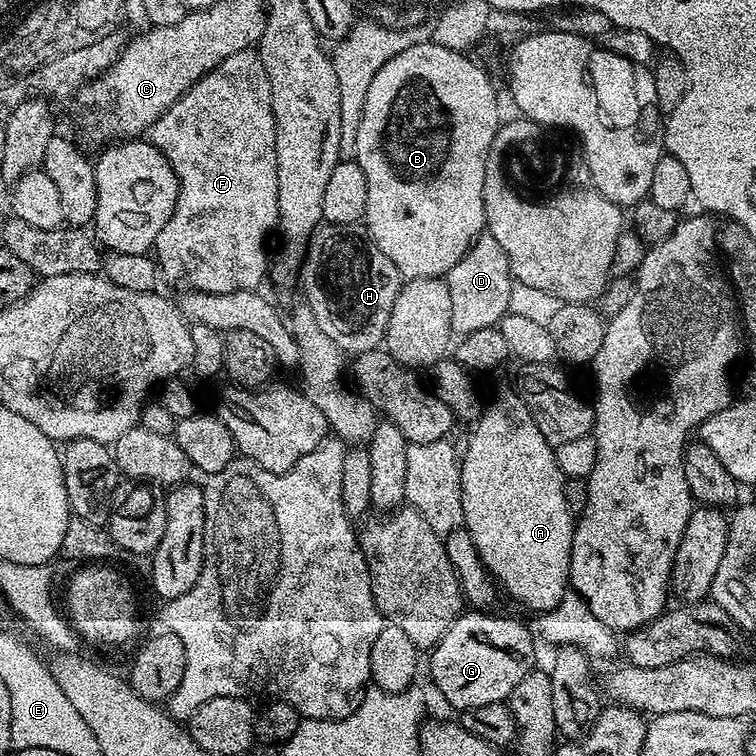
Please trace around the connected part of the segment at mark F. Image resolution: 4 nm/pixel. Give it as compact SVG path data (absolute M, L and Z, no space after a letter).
M256 50L239 52L230 58L226 58L215 68L206 73L191 90L184 93L174 106L170 106L154 122L150 129L150 143L167 158L174 174L178 178L180 193L178 202L162 230L158 234L154 245L154 259L158 265L161 277L173 280L176 284L185 284L185 289L194 292L209 292L210 294L230 294L231 292L251 292L259 289L260 283L266 280L266 273L270 268L270 256L264 253L264 243L268 240L268 231L277 227L279 218L278 208L278 164L275 161L276 123L274 122L274 110L272 109L272 95L270 94L270 82L266 78L266 70L260 61L260 53Z

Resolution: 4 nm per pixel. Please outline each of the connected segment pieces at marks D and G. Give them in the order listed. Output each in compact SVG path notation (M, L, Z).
M481 234L468 247L468 252L455 264L446 277L450 290L450 314L452 330L467 334L483 328L495 328L503 316L509 315L512 271L506 258L506 250L490 235Z
M465 610L465 611L463 611L463 612L461 612L461 613L460 613L460 617L458 617L458 618L457 618L457 619L456 619L456 621L455 621L455 622L454 622L454 626L450 626L450 630L446 630L446 634L442 634L442 638L441 638L441 639L440 639L440 641L438 641L438 643L437 643L437 644L436 644L436 646L435 646L435 648L433 648L433 649L431 649L431 652L430 652L430 656L432 656L432 661L430 661L430 662L429 662L429 664L428 664L428 668L429 668L429 670L430 670L430 671L432 671L432 680L433 680L433 682L434 682L434 683L436 683L436 688L437 688L437 690L438 690L438 691L440 691L440 692L441 692L441 694L442 694L442 695L444 695L444 700L445 700L445 702L446 702L446 703L448 703L448 704L453 704L453 706L454 706L454 707L456 707L456 710L467 710L467 709L469 709L469 708L477 708L477 707L478 707L478 706L490 706L490 705L491 705L491 704L499 704L499 703L501 703L501 702L504 702L504 701L507 701L507 698L508 698L508 695L509 695L509 694L511 694L511 693L512 693L512 691L513 691L513 690L514 690L514 686L518 686L518 682L522 682L522 678L526 678L526 674L530 674L530 673L531 673L531 672L533 672L533 670L534 670L534 665L535 665L535 664L532 664L532 663L534 663L534 662L535 662L535 660L536 660L536 644L537 644L537 641L536 641L536 640L535 640L535 639L534 639L534 636L533 636L533 633L532 633L532 632L531 632L531 631L530 631L530 628L529 628L529 632L530 632L530 633L528 633L528 628L527 628L527 626L526 626L526 625L524 625L524 624L519 624L519 622L518 622L518 621L516 621L516 620L510 620L510 619L509 619L509 618L508 618L508 617L506 617L506 616L491 616L491 615L492 615L492 614L493 614L493 613L492 613L492 612L491 612L491 611L488 611L488 610Z

